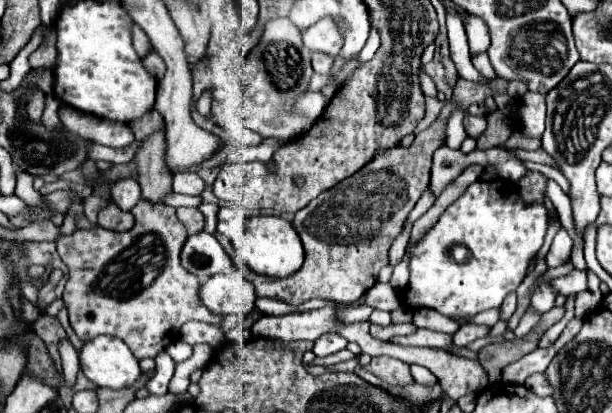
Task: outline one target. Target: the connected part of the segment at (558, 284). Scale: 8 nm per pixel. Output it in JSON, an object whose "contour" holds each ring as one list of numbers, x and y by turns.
{"contour":[[566,276,566,278,556,278,550,282,550,290,556,294,556,296,568,296,568,294,578,294,582,290,586,290,586,284,572,284,572,280]]}

